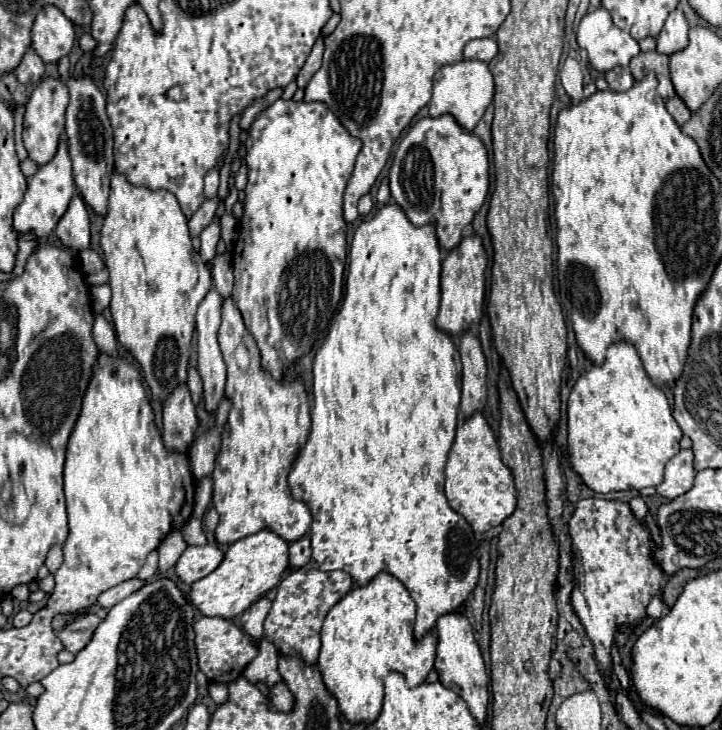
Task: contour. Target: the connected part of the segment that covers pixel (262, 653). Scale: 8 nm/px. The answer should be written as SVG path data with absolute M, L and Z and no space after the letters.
M261 640L259 642L259 654L253 658L253 662L245 668L243 676L251 682L251 684L259 684L263 682L265 686L273 688L275 684L283 682L279 670L277 670L277 650L271 642Z

